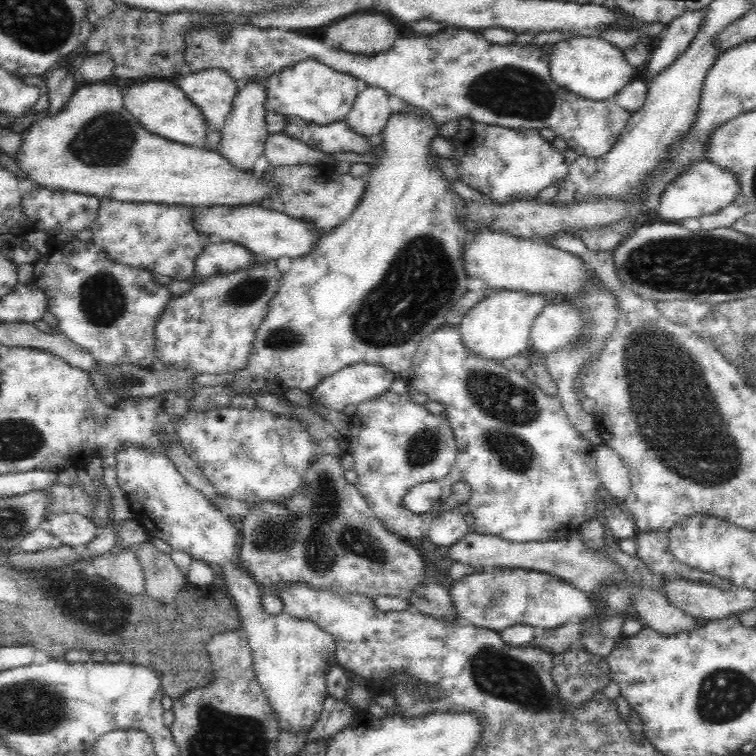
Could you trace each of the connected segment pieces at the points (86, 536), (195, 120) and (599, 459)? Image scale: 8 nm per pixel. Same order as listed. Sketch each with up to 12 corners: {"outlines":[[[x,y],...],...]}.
{"outlines":[[[57,513],[43,527],[64,546],[88,544],[100,530],[80,513]],[[138,80],[124,105],[153,135],[204,147],[206,119],[175,82]],[[595,440],[599,483],[609,500],[630,494],[629,473],[615,450]]]}

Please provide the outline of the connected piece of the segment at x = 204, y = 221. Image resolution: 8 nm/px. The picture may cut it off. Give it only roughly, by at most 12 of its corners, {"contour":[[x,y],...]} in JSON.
{"contour":[[259,205],[194,207],[194,227],[259,262],[300,258],[314,223]]}

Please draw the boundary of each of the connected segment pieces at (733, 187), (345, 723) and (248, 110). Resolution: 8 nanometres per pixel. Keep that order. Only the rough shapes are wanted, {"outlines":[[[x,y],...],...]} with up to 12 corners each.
{"outlines":[[[708,160],[666,186],[655,216],[714,214],[739,196],[734,172]],[[328,695],[308,740],[328,739],[354,724],[354,708]],[[264,79],[237,92],[218,152],[242,170],[263,163]]]}

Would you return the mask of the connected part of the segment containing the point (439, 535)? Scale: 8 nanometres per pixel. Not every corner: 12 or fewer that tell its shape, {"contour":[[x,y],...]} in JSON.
{"contour":[[457,511],[432,516],[428,538],[449,548],[469,533]]}

